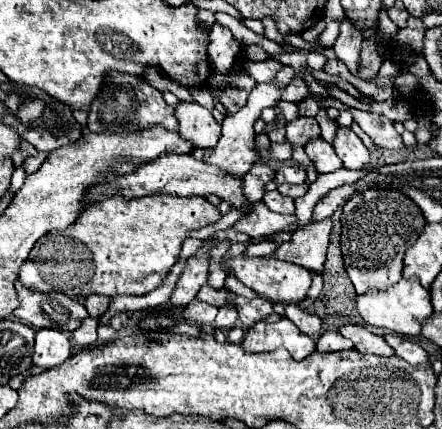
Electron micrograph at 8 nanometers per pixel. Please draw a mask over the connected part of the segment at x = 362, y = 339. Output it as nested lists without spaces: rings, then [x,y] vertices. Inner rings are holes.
[[[347,324],[339,328],[339,334],[349,338],[355,344],[355,350],[359,350],[361,354],[377,354],[377,356],[389,356],[393,354],[389,350],[389,346],[385,344],[385,338],[379,334],[369,332],[363,326],[355,326],[355,324]]]

